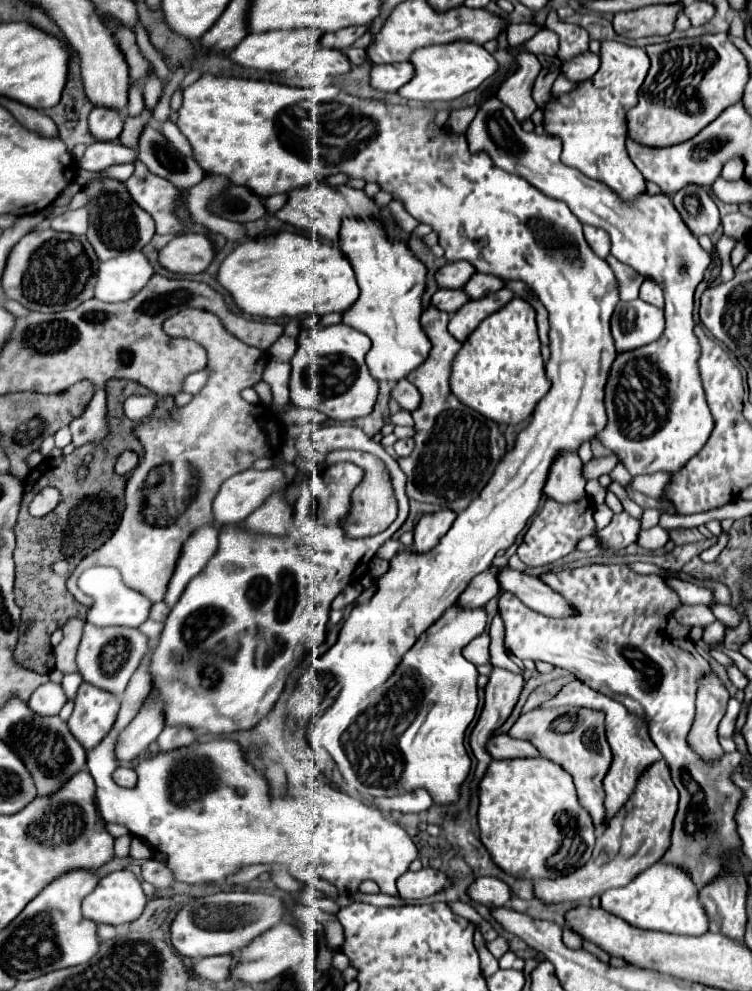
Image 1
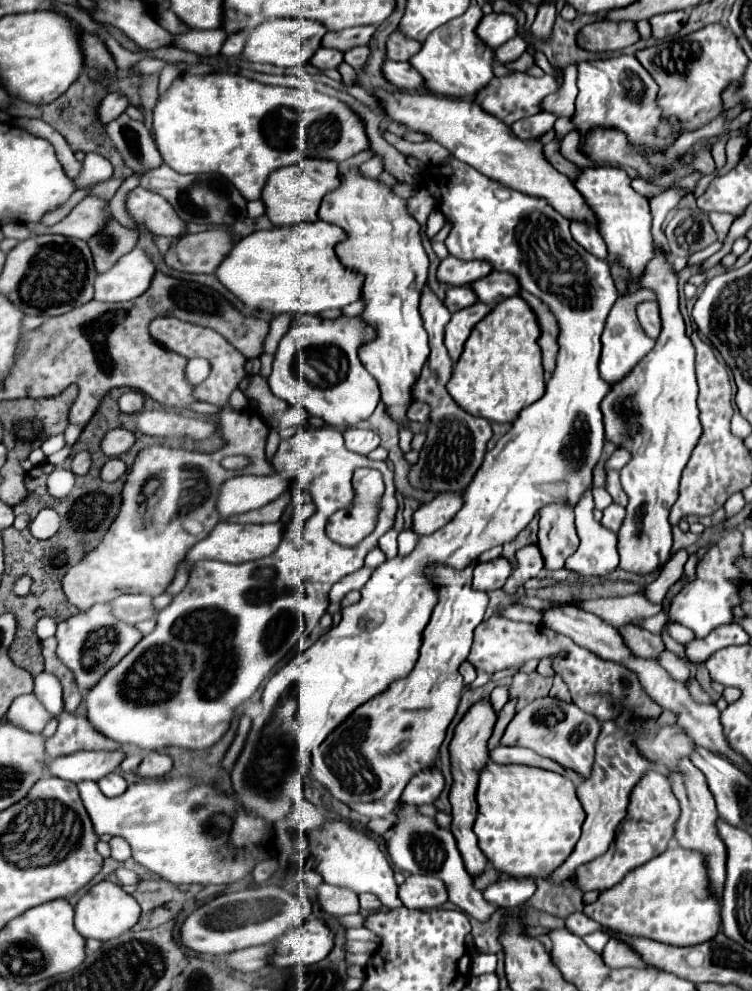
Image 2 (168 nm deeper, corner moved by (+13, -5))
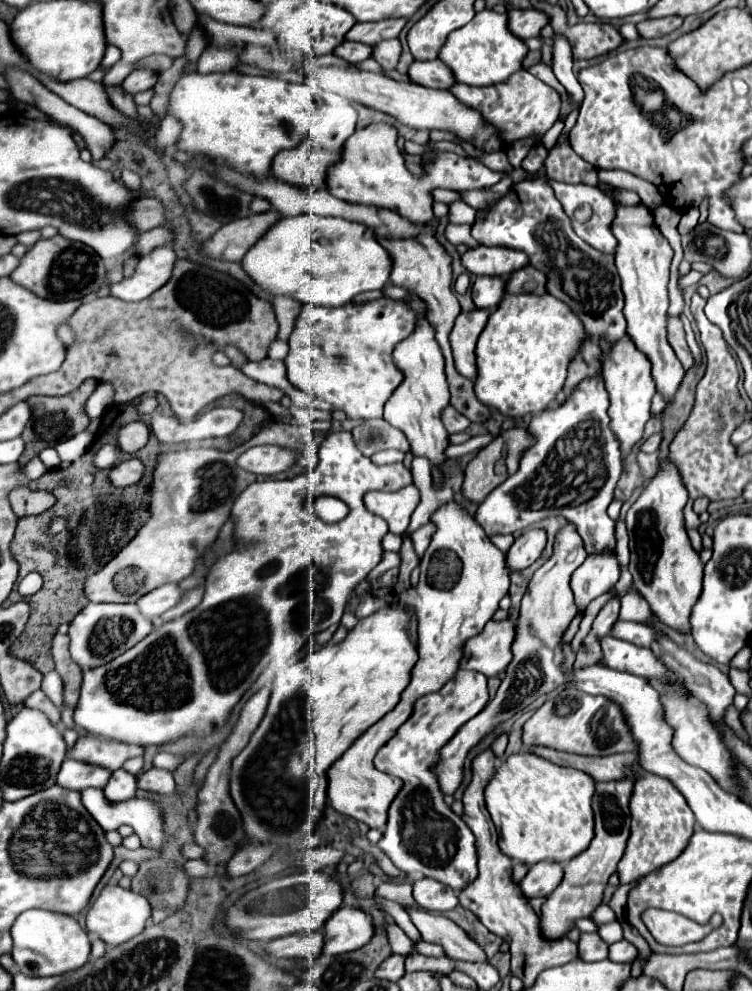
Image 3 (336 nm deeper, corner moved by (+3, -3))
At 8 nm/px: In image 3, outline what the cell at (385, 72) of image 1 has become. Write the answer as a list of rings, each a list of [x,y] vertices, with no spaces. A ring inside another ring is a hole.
[[[436,59],[436,61],[426,61],[426,63],[414,61],[414,63],[410,65],[408,75],[410,75],[418,85],[432,87],[432,89],[450,89],[450,87],[456,83],[456,79],[452,77],[452,71],[448,69],[448,65],[444,65],[440,59]]]

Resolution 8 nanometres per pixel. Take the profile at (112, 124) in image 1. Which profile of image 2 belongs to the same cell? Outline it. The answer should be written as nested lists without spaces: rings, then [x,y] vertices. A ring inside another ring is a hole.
[[[108,93],[98,105],[98,111],[96,111],[98,121],[106,127],[110,121],[114,121],[118,115],[122,115],[126,111],[126,107],[128,107],[128,101],[122,95]]]

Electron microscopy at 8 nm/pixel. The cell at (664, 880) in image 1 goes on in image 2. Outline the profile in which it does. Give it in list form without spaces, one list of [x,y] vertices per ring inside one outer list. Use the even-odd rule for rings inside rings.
[[[680,845],[668,847],[658,859],[630,871],[622,883],[600,891],[598,899],[584,907],[584,915],[604,927],[626,935],[640,935],[676,947],[698,945],[720,929],[718,901],[708,893],[708,877],[702,855]]]

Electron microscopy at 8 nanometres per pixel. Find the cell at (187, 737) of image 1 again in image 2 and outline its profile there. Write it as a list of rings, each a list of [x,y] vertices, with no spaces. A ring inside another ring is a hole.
[[[148,751],[138,767],[138,775],[142,777],[164,777],[172,769],[172,757],[164,751]]]

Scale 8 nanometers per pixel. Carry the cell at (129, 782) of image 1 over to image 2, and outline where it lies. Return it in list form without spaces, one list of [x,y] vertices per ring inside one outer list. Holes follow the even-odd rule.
[[[110,773],[110,775],[106,775],[106,777],[102,777],[100,781],[98,781],[98,785],[100,785],[100,789],[102,789],[102,793],[106,795],[106,797],[116,797],[116,795],[120,795],[120,793],[124,793],[126,791],[126,787],[128,787],[128,783],[120,777],[120,773]]]

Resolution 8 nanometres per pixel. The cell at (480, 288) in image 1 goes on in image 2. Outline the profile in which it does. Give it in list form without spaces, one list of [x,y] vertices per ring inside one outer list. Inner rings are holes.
[[[492,271],[490,275],[472,283],[472,291],[476,293],[478,301],[488,303],[488,305],[496,305],[502,299],[516,295],[518,289],[520,289],[518,281],[516,281],[516,289],[514,289],[514,275],[498,273],[498,271]]]

